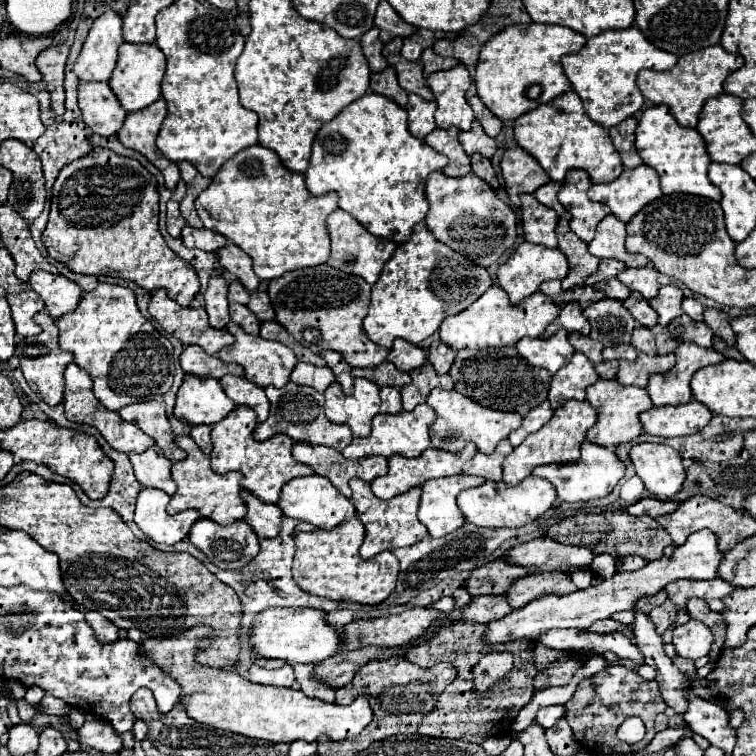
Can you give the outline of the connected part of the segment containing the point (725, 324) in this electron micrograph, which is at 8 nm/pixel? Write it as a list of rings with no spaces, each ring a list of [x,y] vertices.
[[[705,309],[705,323],[727,345],[735,345],[735,333],[733,333],[733,329],[729,325],[729,315],[725,311],[721,311],[721,309]]]

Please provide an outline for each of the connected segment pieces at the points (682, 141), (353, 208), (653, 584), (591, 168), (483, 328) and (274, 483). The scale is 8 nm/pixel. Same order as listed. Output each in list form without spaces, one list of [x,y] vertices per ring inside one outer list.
[[[653,105],[643,111],[639,125],[635,129],[635,147],[643,163],[653,167],[661,177],[661,191],[667,193],[691,193],[713,201],[721,201],[721,191],[709,181],[709,155],[705,151],[705,141],[697,129],[681,127],[667,105]]]
[[[367,93],[363,99],[353,101],[341,113],[325,123],[313,141],[313,153],[309,169],[305,171],[305,185],[313,195],[325,195],[335,191],[339,195],[339,209],[353,215],[371,235],[383,237],[395,243],[405,243],[411,237],[413,227],[425,219],[429,203],[425,199],[425,179],[433,171],[441,171],[447,165],[447,157],[431,149],[423,139],[417,139],[407,129],[407,113],[391,99],[375,93]]]
[[[707,529],[691,533],[687,543],[681,547],[675,547],[671,557],[663,555],[661,559],[651,561],[647,567],[643,567],[639,571],[629,571],[629,573],[617,571],[611,579],[601,581],[597,587],[587,587],[581,591],[573,591],[569,595],[539,597],[539,599],[531,601],[529,605],[525,605],[523,609],[511,611],[507,617],[493,621],[493,623],[487,623],[485,641],[489,645],[499,645],[499,643],[517,641],[517,639],[537,639],[543,631],[549,631],[549,629],[575,627],[575,629],[585,631],[599,619],[607,619],[617,611],[631,609],[641,597],[657,595],[671,581],[677,581],[677,579],[715,579],[721,559],[723,559],[723,553],[719,553],[719,549],[717,549],[715,533],[711,533]]]
[[[567,91],[547,105],[539,105],[515,119],[515,141],[531,153],[553,181],[563,181],[571,169],[585,169],[593,183],[611,183],[623,171],[621,157],[605,127],[593,123],[575,91]]]
[[[493,285],[465,311],[447,317],[439,327],[439,337],[455,351],[507,347],[507,345],[515,345],[523,337],[539,337],[545,331],[545,327],[557,317],[557,313],[559,307],[555,305],[555,301],[543,295],[541,291],[523,299],[519,305],[511,305],[507,293],[501,287]]]
[[[237,407],[227,415],[227,421],[219,421],[211,431],[211,439],[213,439],[211,469],[215,469],[215,473],[227,473],[227,471],[243,473],[243,481],[241,481],[243,489],[253,493],[263,503],[275,503],[279,499],[281,487],[287,481],[295,477],[313,475],[313,469],[293,459],[291,437],[275,435],[269,441],[255,441],[253,439],[255,427],[257,427],[257,417],[255,411],[251,411],[249,407]]]

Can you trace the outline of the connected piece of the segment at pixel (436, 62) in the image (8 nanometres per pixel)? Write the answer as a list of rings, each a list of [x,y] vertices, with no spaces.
[[[433,49],[423,51],[421,61],[423,61],[423,73],[425,73],[425,77],[431,75],[431,73],[435,73],[435,71],[447,71],[447,69],[455,67],[455,63],[459,63],[457,59],[451,59],[451,57],[439,57],[437,53],[433,53]]]

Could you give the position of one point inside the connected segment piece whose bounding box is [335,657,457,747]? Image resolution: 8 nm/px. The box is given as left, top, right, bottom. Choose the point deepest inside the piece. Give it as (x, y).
(401, 693)

